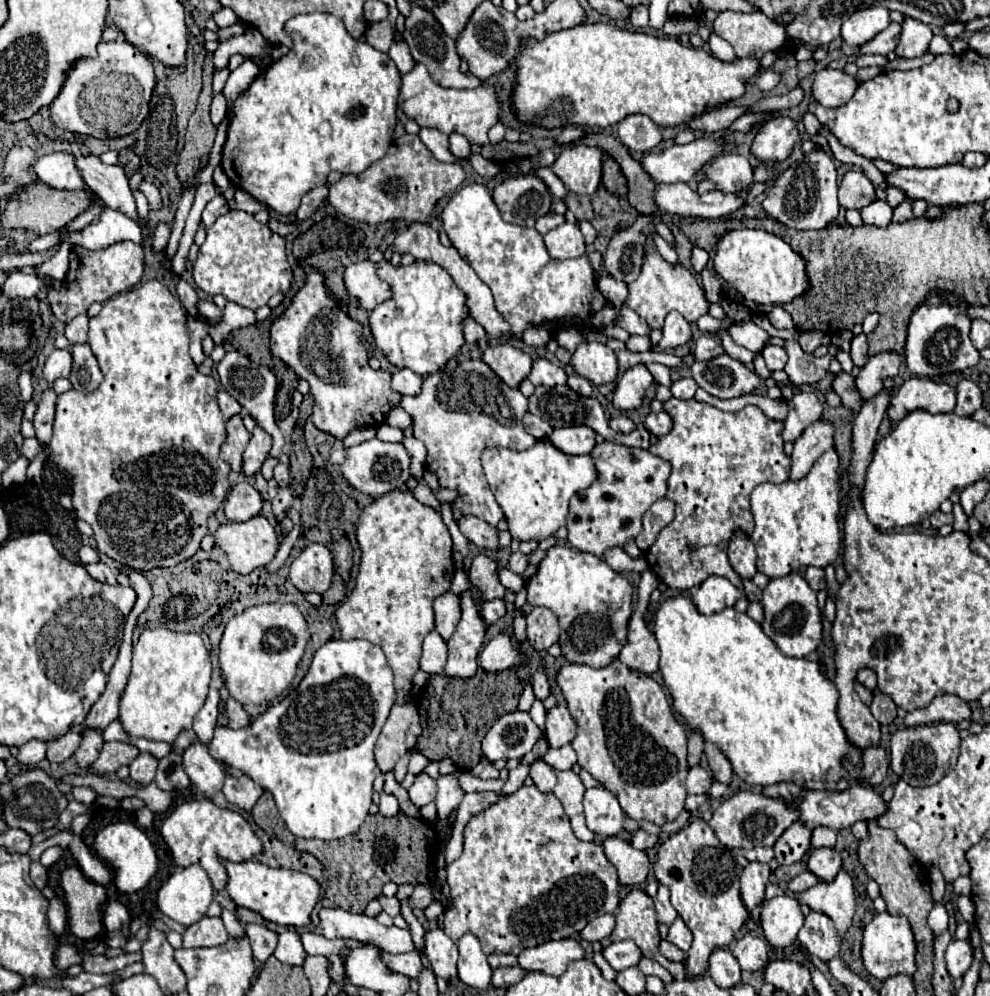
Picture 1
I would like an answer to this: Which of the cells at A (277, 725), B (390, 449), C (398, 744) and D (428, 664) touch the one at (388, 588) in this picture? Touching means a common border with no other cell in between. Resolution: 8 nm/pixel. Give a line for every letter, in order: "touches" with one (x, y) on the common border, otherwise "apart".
A: touches (383, 654)
B: touches (388, 492)
C: touches (403, 702)
D: touches (422, 647)

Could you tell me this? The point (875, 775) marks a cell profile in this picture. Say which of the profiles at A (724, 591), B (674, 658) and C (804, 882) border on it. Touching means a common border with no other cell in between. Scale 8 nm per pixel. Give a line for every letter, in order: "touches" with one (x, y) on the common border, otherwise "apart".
A: apart
B: touches (861, 767)
C: apart

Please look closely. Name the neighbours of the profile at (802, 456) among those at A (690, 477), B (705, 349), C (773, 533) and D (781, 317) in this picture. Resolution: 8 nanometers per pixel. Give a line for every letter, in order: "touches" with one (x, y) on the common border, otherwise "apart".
A: touches (790, 467)
B: apart
C: touches (811, 466)
D: apart

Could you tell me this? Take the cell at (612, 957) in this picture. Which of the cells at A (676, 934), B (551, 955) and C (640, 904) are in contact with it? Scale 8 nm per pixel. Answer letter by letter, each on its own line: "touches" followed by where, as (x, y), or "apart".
A: apart
B: apart
C: touches (631, 940)

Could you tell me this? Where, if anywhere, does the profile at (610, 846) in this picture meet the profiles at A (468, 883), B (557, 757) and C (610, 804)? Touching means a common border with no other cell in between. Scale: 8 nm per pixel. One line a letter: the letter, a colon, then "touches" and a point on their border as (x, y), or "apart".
A: touches (612, 863)
B: apart
C: touches (613, 835)

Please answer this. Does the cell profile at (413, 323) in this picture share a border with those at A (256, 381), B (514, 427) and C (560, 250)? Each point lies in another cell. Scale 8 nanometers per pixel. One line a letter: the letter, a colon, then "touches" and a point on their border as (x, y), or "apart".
A: apart
B: touches (435, 372)
C: apart

